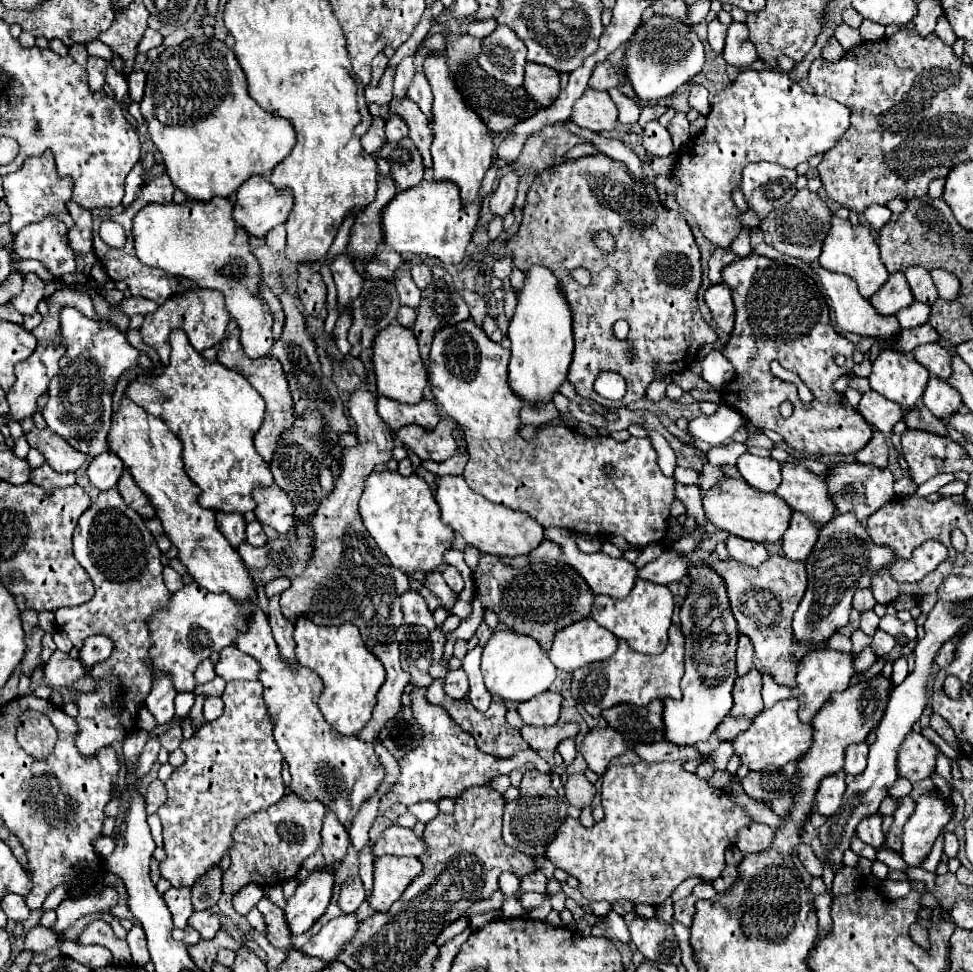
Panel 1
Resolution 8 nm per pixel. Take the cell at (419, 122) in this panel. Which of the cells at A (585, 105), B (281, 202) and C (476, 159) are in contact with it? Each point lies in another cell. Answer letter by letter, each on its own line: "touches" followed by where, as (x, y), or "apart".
A: apart
B: apart
C: touches (430, 145)

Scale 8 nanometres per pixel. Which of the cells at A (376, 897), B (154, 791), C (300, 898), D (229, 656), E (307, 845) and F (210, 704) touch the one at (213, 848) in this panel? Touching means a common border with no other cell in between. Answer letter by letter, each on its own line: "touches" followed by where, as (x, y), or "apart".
A: apart
B: touches (165, 798)
C: apart
D: touches (242, 679)
E: touches (246, 817)
F: touches (222, 713)

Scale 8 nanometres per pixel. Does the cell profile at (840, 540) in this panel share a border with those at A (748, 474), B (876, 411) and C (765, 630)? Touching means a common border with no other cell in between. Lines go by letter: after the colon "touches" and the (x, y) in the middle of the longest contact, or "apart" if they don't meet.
A: apart
B: apart
C: touches (797, 608)

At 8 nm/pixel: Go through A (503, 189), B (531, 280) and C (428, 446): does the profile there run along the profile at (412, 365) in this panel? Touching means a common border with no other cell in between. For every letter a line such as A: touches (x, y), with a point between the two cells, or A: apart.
A: apart
B: apart
C: apart

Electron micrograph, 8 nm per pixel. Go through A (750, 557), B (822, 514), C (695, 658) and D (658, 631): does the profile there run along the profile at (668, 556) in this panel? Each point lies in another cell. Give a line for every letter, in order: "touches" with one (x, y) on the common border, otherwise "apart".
A: apart
B: apart
C: touches (686, 570)
D: touches (651, 581)

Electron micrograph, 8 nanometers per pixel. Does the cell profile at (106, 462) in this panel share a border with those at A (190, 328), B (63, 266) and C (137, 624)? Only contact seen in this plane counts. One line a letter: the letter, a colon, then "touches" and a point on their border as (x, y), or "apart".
A: apart
B: apart
C: touches (108, 489)

